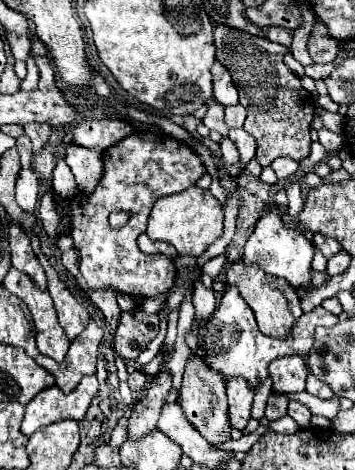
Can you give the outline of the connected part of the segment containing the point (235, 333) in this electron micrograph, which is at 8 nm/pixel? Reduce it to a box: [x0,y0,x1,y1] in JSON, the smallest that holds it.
[199,288,339,388]

